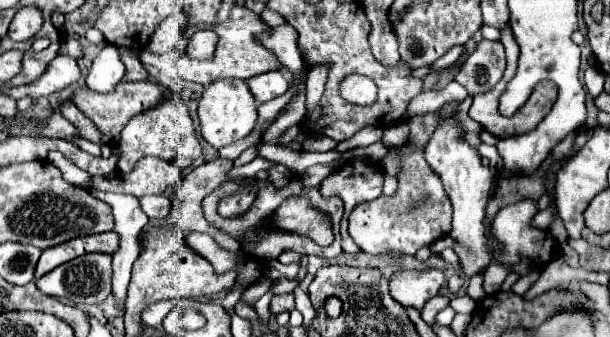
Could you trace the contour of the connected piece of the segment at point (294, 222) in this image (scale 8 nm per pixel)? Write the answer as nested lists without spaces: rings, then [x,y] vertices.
[[[303,196],[285,200],[285,204],[273,216],[273,226],[279,230],[309,236],[311,240],[323,246],[329,246],[333,242],[329,218],[321,216],[321,212],[313,212],[309,200]]]

